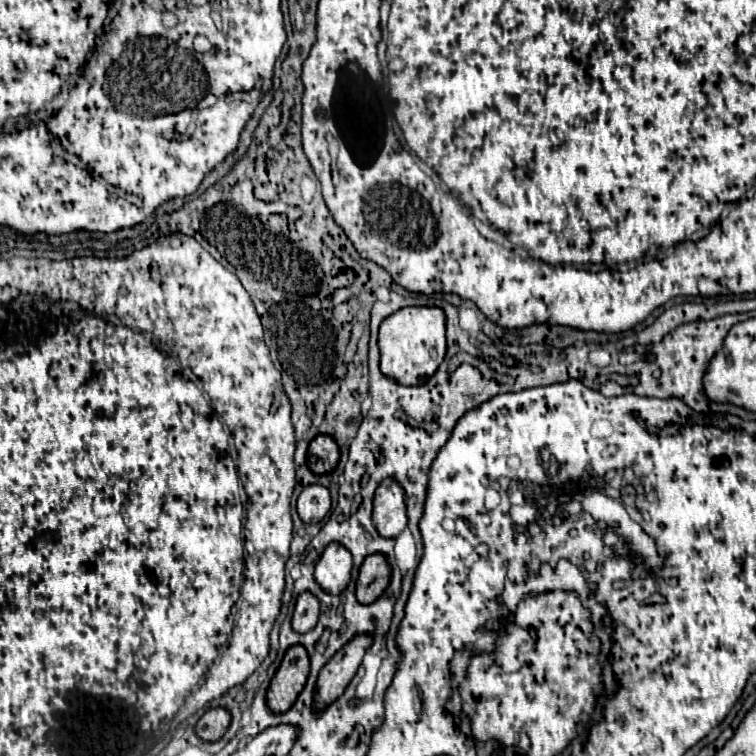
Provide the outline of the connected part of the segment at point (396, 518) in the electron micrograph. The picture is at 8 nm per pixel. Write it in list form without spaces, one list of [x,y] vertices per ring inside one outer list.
[[[384,478],[376,488],[374,520],[384,538],[396,538],[408,524],[404,488],[394,478]]]

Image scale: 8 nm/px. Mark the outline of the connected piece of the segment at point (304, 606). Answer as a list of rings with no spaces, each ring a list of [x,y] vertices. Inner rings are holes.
[[[302,592],[294,608],[292,628],[296,632],[308,632],[316,626],[318,616],[320,616],[320,600],[312,592]]]

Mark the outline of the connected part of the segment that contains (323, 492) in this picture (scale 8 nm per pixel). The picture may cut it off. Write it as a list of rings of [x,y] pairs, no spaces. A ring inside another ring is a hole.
[[[312,484],[312,486],[304,488],[296,502],[302,522],[322,522],[324,516],[330,512],[330,506],[332,506],[330,492],[328,492],[328,488],[320,486],[320,484]]]

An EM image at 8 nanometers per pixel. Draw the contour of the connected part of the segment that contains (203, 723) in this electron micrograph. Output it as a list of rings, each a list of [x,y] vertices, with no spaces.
[[[210,708],[198,720],[196,734],[202,740],[208,740],[208,742],[220,740],[224,736],[224,732],[228,730],[230,720],[232,720],[232,716],[230,716],[230,712],[226,708]]]

